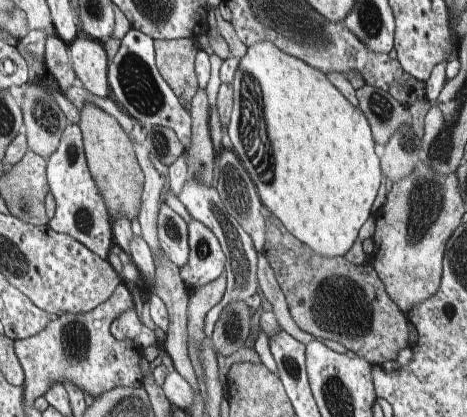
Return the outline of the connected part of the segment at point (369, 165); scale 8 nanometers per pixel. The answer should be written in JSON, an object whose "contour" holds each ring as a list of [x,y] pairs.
{"contour":[[[271,40],[249,46],[239,61],[231,83],[234,106],[228,125],[233,152],[253,180],[262,204],[297,239],[320,256],[344,256],[369,219],[383,179],[365,115],[337,91],[325,72],[284,53]]]}

